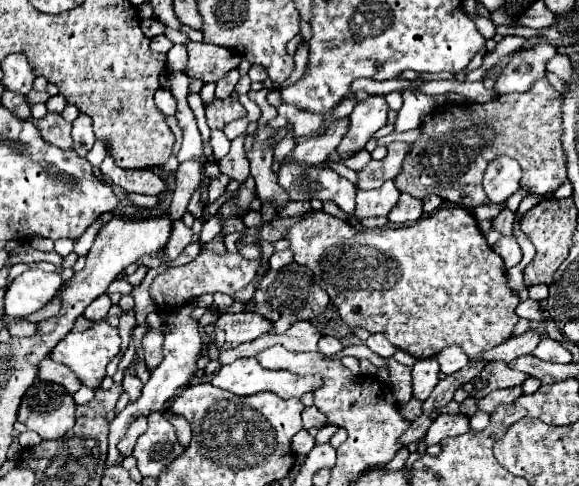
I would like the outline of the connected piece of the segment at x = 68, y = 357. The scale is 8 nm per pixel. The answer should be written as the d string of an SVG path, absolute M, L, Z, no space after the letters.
M106 320L94 322L94 326L90 330L84 332L70 332L62 342L58 342L58 346L52 350L50 358L54 362L66 364L70 370L74 370L74 374L78 374L80 382L88 388L98 388L104 380L104 372L108 362L118 354L120 350L120 336L118 336L118 328L112 328Z

